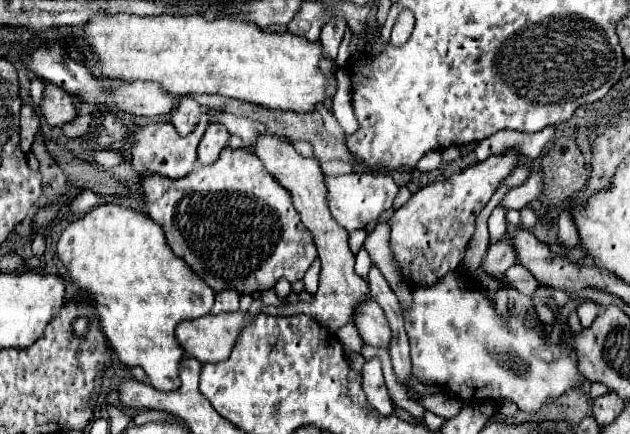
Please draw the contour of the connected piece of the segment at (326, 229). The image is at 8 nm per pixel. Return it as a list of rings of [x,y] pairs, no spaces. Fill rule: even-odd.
[[[266,132],[258,134],[250,152],[256,154],[262,160],[264,168],[276,178],[276,182],[290,192],[296,212],[300,214],[304,226],[314,236],[314,242],[316,242],[316,248],[318,248],[318,254],[320,254],[320,262],[322,262],[320,286],[318,286],[318,292],[316,292],[312,302],[308,302],[308,304],[296,302],[296,304],[266,306],[266,308],[260,310],[260,314],[270,314],[270,316],[272,314],[274,316],[306,314],[308,318],[316,320],[320,326],[326,328],[329,332],[336,333],[348,322],[354,322],[354,314],[356,314],[358,306],[372,300],[372,296],[370,296],[368,282],[354,272],[354,254],[348,248],[348,232],[344,232],[342,226],[338,226],[334,222],[334,216],[330,214],[328,190],[326,190],[326,184],[324,184],[324,176],[322,176],[324,172],[320,168],[320,162],[316,158],[300,156],[292,142],[288,142],[286,138],[266,134]]]

